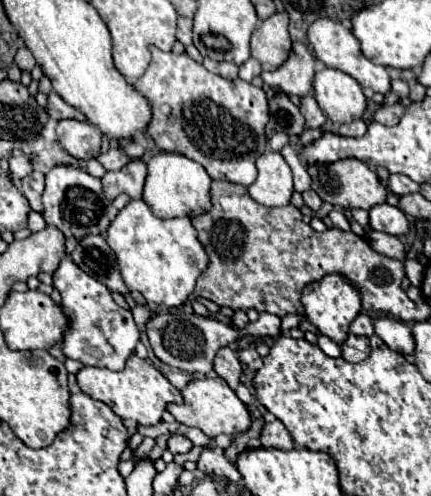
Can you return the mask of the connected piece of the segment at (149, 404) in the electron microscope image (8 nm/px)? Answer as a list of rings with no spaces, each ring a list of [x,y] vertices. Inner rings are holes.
[[[130,355],[122,371],[108,371],[100,367],[82,367],[76,375],[80,389],[106,403],[118,417],[134,419],[138,425],[156,425],[162,419],[162,413],[168,403],[182,403],[180,391],[152,365],[150,359],[140,359]]]

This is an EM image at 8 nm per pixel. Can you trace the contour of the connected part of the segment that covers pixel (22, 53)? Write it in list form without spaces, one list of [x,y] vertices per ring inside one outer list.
[[[25,46],[18,49],[14,61],[21,71],[30,72],[36,65],[36,61],[32,53]]]

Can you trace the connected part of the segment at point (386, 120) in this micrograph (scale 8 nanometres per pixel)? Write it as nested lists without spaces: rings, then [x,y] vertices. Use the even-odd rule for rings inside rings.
[[[400,103],[386,105],[386,107],[384,107],[384,105],[380,105],[380,107],[378,107],[378,111],[376,111],[376,115],[374,115],[374,119],[376,119],[378,123],[382,123],[382,125],[392,127],[392,125],[396,125],[396,123],[400,121],[402,111],[404,111],[404,107],[402,107]]]

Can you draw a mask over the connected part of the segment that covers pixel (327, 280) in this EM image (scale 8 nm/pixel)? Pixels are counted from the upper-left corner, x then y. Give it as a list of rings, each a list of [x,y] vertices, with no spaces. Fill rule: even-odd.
[[[338,273],[326,275],[320,281],[314,281],[314,283],[306,285],[306,289],[302,293],[302,303],[306,307],[306,319],[310,323],[314,323],[320,329],[322,335],[330,337],[338,345],[342,345],[342,341],[348,337],[348,327],[362,309],[360,289]]]

